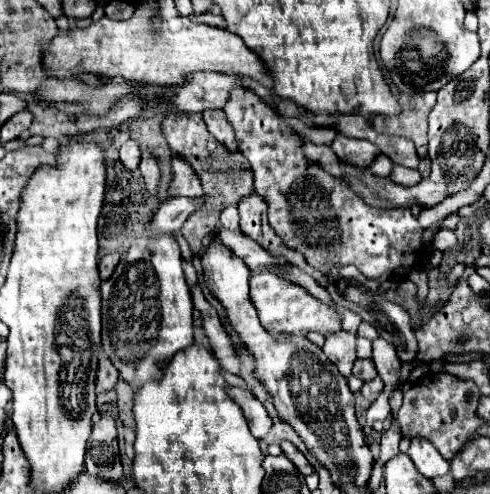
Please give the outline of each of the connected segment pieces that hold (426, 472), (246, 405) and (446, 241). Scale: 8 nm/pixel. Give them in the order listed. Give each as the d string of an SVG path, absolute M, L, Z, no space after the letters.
M411 438L411 446L407 452L415 464L415 468L425 476L425 478L435 478L443 476L449 472L449 462L443 460L443 456L437 452L437 448L423 438Z
M229 388L229 396L241 406L247 422L249 422L249 430L251 434L261 440L273 426L267 410L263 408L263 404L247 390L241 390L241 388Z
M441 228L433 238L434 246L442 252L455 247L457 242L456 235L446 228Z

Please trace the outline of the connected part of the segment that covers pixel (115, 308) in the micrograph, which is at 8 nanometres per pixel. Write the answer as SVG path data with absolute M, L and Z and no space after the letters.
M151 220L143 224L143 230L137 234L135 242L127 248L127 258L121 258L115 272L109 280L101 284L101 318L103 318L103 350L133 388L139 388L151 378L157 378L155 360L167 360L175 352L187 348L193 342L193 302L191 290L185 282L181 250L173 234L155 234L149 230Z

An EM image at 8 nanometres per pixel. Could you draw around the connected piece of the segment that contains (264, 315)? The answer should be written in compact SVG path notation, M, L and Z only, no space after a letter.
M261 272L251 276L251 302L259 312L261 324L271 332L287 332L287 334L297 334L297 336L307 336L309 330L329 334L337 332L341 328L341 318L335 314L333 308L325 306L317 298L313 298L305 288L277 276L271 272Z

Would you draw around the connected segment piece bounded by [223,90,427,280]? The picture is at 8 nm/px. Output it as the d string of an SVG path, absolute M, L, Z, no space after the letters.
M233 90L227 108L223 110L227 120L235 128L235 136L239 142L239 152L249 160L253 178L255 178L255 192L263 196L269 206L269 224L277 232L277 236L287 244L287 248L301 252L309 266L327 272L327 268L343 268L343 266L357 266L367 278L377 280L385 272L405 274L405 262L425 262L423 252L427 252L423 244L423 228L419 226L417 218L411 214L409 208L373 208L363 202L363 198L349 188L349 184L341 178L331 176L323 170L323 166L309 162L305 158L305 138L297 134L279 114L275 114L259 96L251 90Z

